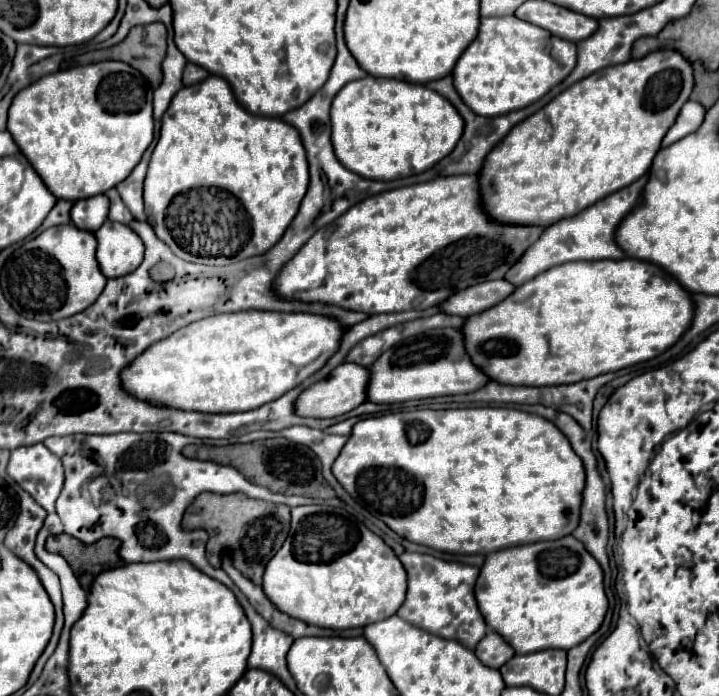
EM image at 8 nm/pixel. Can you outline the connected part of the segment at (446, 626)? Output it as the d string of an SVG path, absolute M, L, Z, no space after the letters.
M404 552L398 558L408 574L408 592L404 604L398 608L396 614L402 620L412 622L422 630L428 630L430 634L456 640L468 648L476 648L476 642L480 642L480 638L486 634L484 618L480 618L480 612L476 610L476 600L472 594L476 574L480 570L468 564L446 562L416 552Z

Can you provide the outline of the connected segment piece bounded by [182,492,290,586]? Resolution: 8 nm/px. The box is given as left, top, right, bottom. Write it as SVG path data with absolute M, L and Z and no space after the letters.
M202 492L186 508L182 528L184 530L206 530L210 534L210 540L208 540L210 554L218 554L218 538L220 538L232 558L234 568L242 572L242 576L252 580L256 586L260 586L266 564L280 550L290 530L290 508L284 504L252 500L252 498L246 498L244 494Z

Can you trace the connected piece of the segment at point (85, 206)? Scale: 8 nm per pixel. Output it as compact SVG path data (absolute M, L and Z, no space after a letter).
M104 194L78 200L72 206L74 226L80 228L80 230L96 232L104 224L104 220L108 218L108 206L110 206L110 202L108 202L108 198Z

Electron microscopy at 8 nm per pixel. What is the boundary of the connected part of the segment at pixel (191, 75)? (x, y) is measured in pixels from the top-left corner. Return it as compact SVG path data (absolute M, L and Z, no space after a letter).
M186 64L184 68L184 84L196 84L200 80L204 80L208 76L208 72L196 64Z

